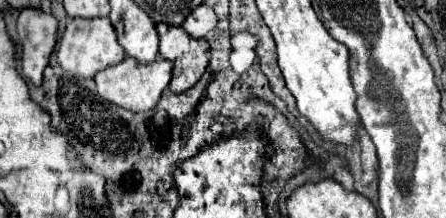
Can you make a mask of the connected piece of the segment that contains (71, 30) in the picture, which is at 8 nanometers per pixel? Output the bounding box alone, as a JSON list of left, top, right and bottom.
[57,17,125,79]

